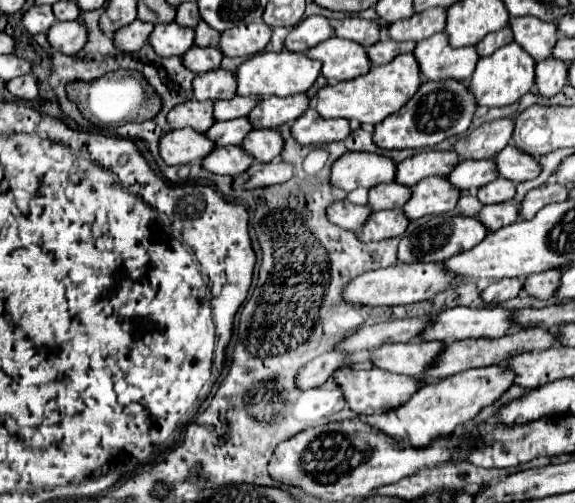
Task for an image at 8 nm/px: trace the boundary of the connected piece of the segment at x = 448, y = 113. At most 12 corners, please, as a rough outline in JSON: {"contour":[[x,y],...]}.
{"contour":[[423,82],[375,126],[387,150],[467,132],[479,104],[465,82]]}

